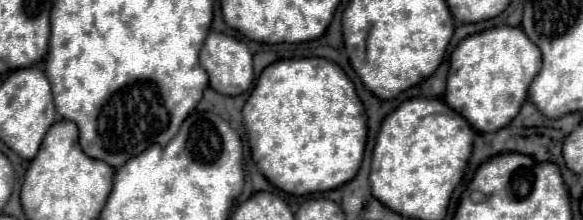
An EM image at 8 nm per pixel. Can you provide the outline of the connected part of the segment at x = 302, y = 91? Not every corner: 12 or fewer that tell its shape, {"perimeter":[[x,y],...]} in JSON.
{"perimeter":[[326,58],[270,64],[242,116],[286,194],[358,174],[368,134]]}

